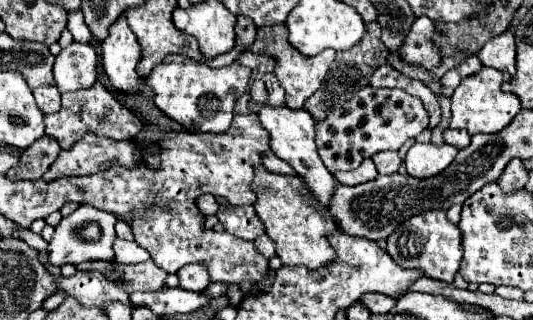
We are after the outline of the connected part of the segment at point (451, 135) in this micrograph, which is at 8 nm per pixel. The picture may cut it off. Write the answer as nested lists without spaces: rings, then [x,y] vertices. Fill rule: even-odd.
[[[446,128],[444,130],[444,142],[446,144],[452,144],[456,148],[466,148],[470,144],[470,134],[468,132],[462,132],[462,130]]]

